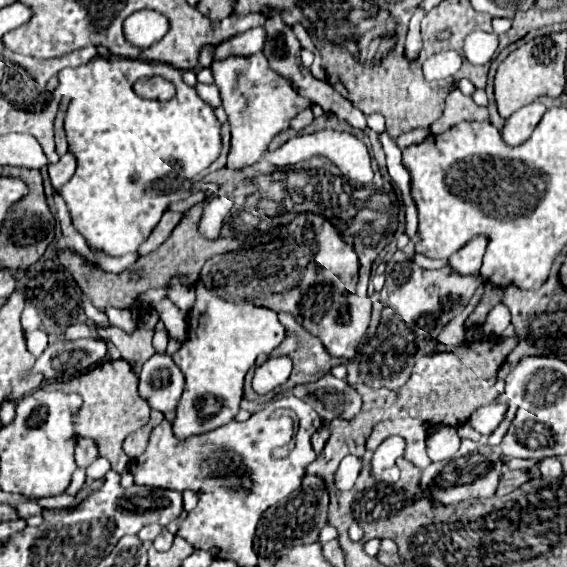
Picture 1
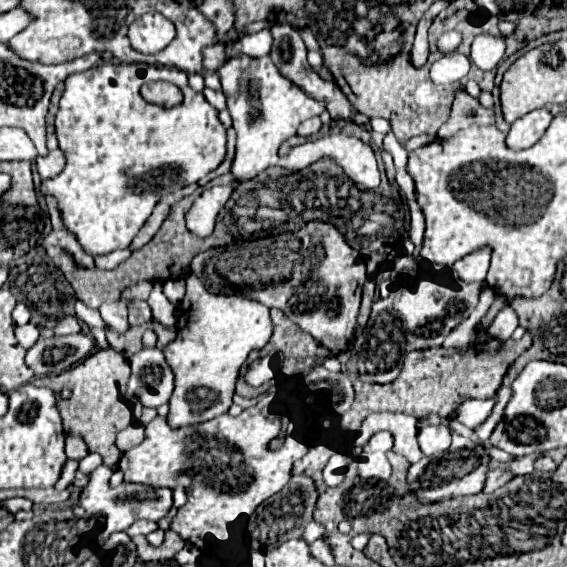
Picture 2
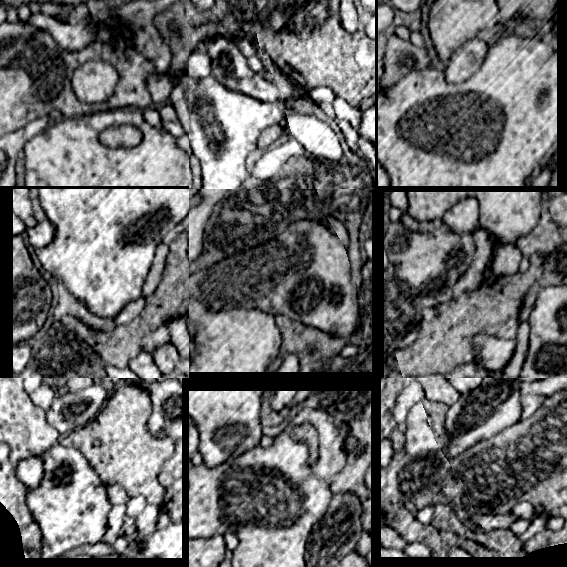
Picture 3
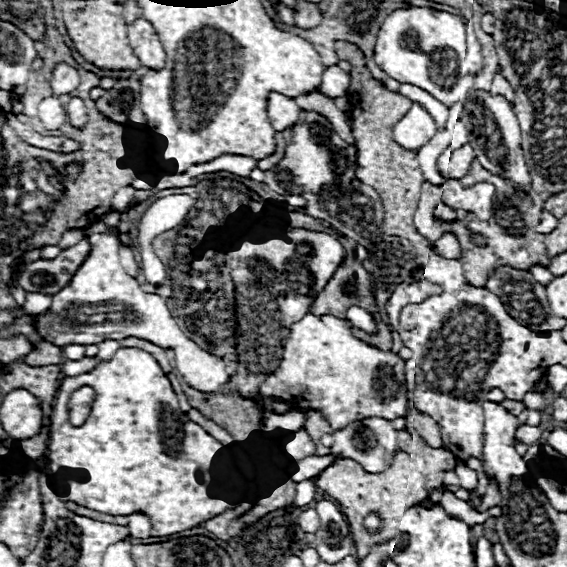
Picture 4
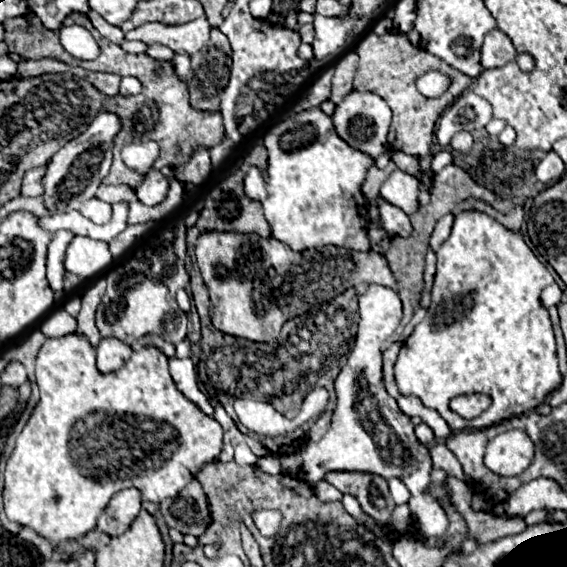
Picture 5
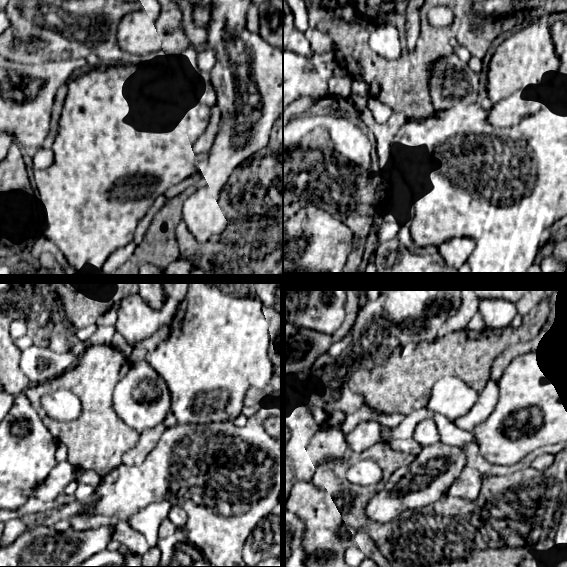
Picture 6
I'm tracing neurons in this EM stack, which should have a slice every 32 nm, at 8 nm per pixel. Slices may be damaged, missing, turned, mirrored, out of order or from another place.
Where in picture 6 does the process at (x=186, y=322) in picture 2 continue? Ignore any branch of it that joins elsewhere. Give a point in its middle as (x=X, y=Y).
(x=218, y=349)

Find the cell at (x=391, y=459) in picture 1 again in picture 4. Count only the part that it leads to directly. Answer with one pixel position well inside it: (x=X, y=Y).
(x=481, y=197)

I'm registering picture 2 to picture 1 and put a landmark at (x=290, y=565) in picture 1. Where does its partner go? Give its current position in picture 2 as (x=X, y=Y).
(x=282, y=560)

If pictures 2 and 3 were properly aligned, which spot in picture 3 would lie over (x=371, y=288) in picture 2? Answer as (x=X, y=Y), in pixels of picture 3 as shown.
(x=358, y=250)

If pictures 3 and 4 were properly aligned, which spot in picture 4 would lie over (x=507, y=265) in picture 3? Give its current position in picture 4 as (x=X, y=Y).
(x=341, y=82)

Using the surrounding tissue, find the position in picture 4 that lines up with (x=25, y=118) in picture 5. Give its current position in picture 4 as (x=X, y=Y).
(x=563, y=118)

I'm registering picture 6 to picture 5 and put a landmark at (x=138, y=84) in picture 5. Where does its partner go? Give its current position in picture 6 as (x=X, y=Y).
(x=348, y=555)

